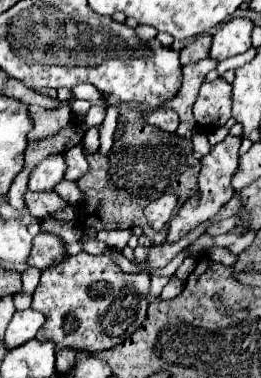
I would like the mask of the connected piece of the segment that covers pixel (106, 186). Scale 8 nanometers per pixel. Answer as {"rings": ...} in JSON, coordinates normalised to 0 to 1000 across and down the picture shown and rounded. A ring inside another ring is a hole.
{"rings":[[[460,275],[460,317],[483,323],[483,344],[475,360],[437,376],[421,407],[406,418],[383,402],[352,413],[330,407],[345,450],[299,476],[307,503],[330,513],[330,550],[307,550],[307,598],[352,598],[368,608],[544,598],[552,624],[567,624],[582,646],[613,646],[628,635],[605,635],[605,619],[567,603],[552,550],[567,534],[644,508],[674,513],[690,540],[759,513],[759,460],[774,434],[743,413],[728,370],[559,328],[536,296],[498,291],[483,275]]]}

